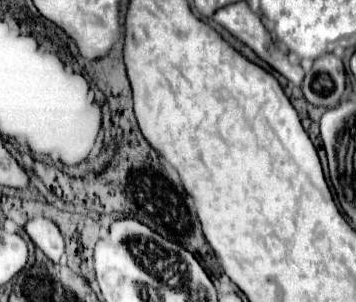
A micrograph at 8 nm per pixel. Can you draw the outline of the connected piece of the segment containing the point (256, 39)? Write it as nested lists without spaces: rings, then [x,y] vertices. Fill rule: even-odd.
[[[246,1],[222,7],[220,11],[216,11],[212,15],[212,19],[220,27],[224,27],[232,37],[236,37],[244,45],[248,45],[262,61],[266,61],[270,67],[274,67],[280,75],[284,75],[288,81],[292,81],[296,87],[300,87],[300,83],[304,79],[302,67],[290,65],[286,55],[274,47],[260,17],[248,9]]]

